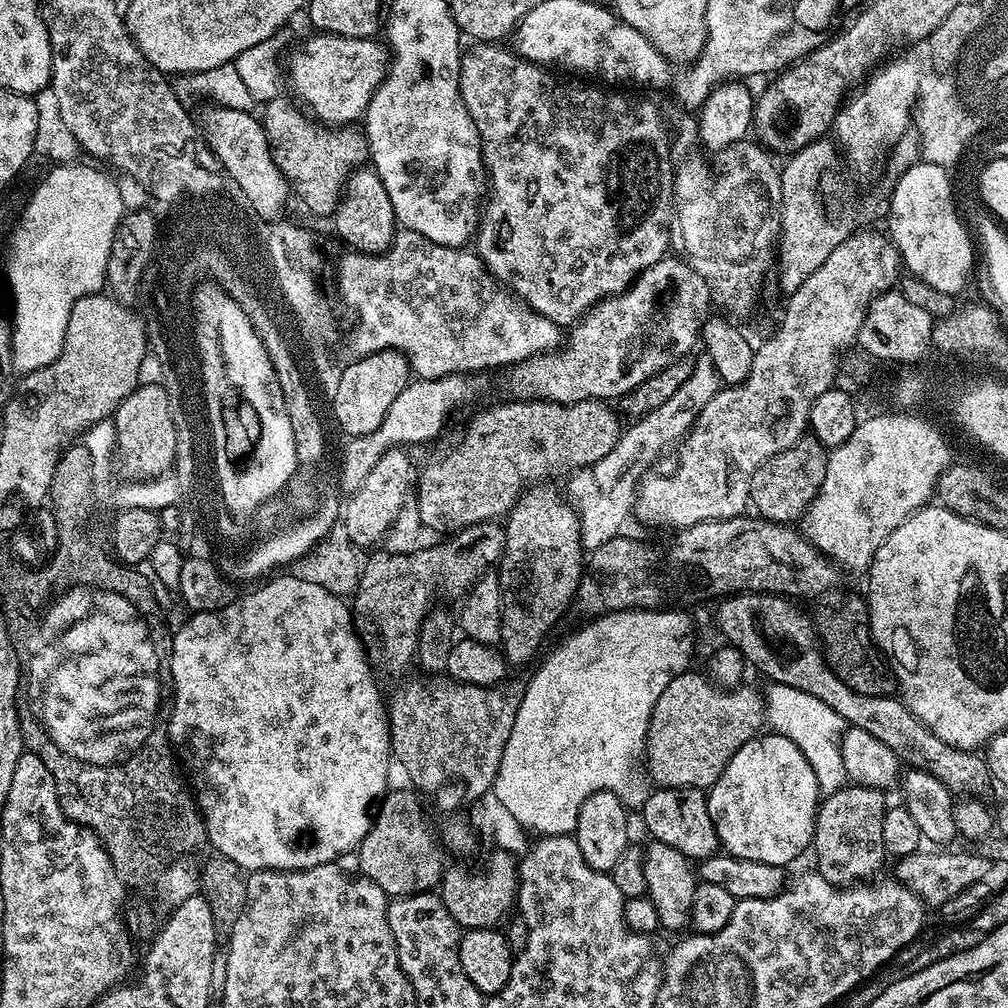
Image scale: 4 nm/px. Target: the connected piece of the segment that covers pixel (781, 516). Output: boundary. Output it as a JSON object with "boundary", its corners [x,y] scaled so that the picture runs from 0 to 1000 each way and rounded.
{"boundary":[[[805,431],[795,433],[792,438],[788,438],[788,442],[756,458],[756,462],[752,462],[744,474],[742,487],[745,503],[750,503],[749,511],[779,522],[793,517],[799,506],[806,501],[806,495],[812,490],[815,474],[819,474],[820,461],[821,448]]]}

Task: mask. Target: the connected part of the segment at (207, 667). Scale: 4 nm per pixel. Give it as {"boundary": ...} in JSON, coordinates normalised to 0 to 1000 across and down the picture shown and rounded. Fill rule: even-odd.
{"boundary":[[[280,569],[263,574],[258,579],[259,583],[244,588],[239,595],[238,592],[231,594],[223,603],[188,610],[188,615],[176,625],[175,632],[171,635],[167,733],[170,734],[174,749],[188,775],[194,800],[202,812],[205,836],[211,837],[214,840],[211,842],[217,848],[228,851],[228,855],[247,866],[267,863],[290,865],[294,861],[311,861],[316,857],[336,854],[336,849],[343,848],[348,841],[350,844],[364,827],[367,803],[387,782],[387,735],[383,719],[383,700],[379,694],[377,696],[377,685],[369,672],[371,664],[363,654],[346,600],[344,603],[336,590],[325,587],[312,577],[302,576],[296,569],[276,570]]]}

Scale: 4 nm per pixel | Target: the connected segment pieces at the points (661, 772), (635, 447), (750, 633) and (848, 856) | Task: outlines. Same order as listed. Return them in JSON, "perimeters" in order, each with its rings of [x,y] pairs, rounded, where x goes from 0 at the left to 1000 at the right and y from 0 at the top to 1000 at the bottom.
{"perimeters":[[[[684,665],[657,685],[641,732],[641,769],[651,782],[705,782],[724,752],[759,721],[758,690],[738,682],[711,683],[701,670]]],[[[701,351],[688,358],[685,373],[673,383],[673,388],[662,399],[622,422],[601,454],[593,454],[584,464],[572,464],[566,469],[566,503],[571,509],[575,539],[586,546],[616,531],[616,524],[630,503],[630,488],[636,473],[658,451],[674,440],[686,429],[692,411],[715,385],[714,373]]],[[[735,587],[733,589],[723,590],[716,597],[716,601],[708,610],[708,617],[714,622],[714,627],[719,631],[721,638],[727,643],[733,643],[738,650],[739,656],[746,659],[758,671],[763,671],[762,675],[767,679],[776,681],[786,681],[791,685],[798,685],[801,688],[806,688],[808,692],[817,696],[827,704],[828,708],[837,713],[838,719],[859,724],[871,736],[876,736],[878,740],[883,740],[889,749],[893,751],[898,759],[904,763],[914,762],[917,766],[927,768],[935,780],[938,780],[941,786],[945,788],[972,788],[979,778],[982,778],[980,768],[980,758],[976,755],[975,749],[971,745],[959,746],[950,740],[942,740],[935,736],[914,714],[907,712],[903,704],[897,699],[896,694],[888,689],[883,690],[860,690],[851,688],[831,673],[831,669],[817,655],[817,648],[814,640],[812,638],[810,624],[807,616],[798,607],[793,607],[789,603],[785,594],[779,593],[773,589],[763,589],[761,587]]],[[[842,777],[830,786],[818,789],[810,803],[810,818],[804,838],[810,844],[809,864],[824,877],[844,879],[854,871],[865,871],[879,854],[875,835],[875,812],[878,787],[871,782],[860,782]]]]}

